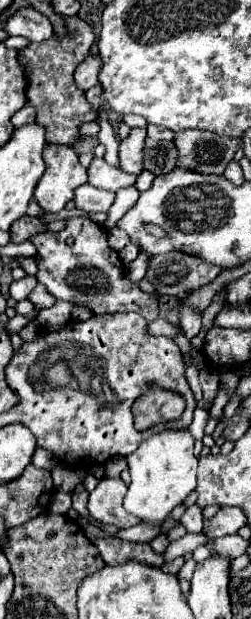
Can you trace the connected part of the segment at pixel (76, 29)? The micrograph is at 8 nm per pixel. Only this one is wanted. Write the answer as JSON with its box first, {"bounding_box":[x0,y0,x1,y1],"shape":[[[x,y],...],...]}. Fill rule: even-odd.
{"bounding_box":[20,17,96,147],"shape":[[[64,17],[64,21],[68,27],[68,35],[64,39],[52,35],[52,39],[48,41],[30,43],[28,49],[20,51],[20,63],[26,65],[26,75],[28,75],[28,105],[36,107],[38,113],[36,123],[46,127],[46,141],[70,147],[82,139],[80,125],[96,119],[96,111],[92,111],[92,105],[86,101],[84,91],[80,91],[74,81],[76,67],[90,53],[94,33],[92,27],[80,17]],[[50,69],[56,69],[56,77],[48,75]]]}

